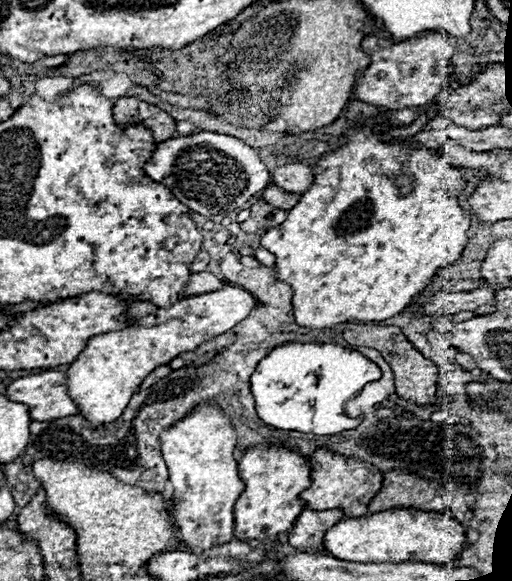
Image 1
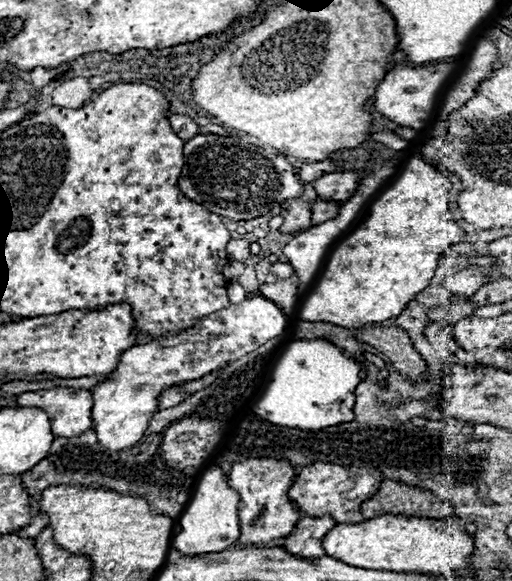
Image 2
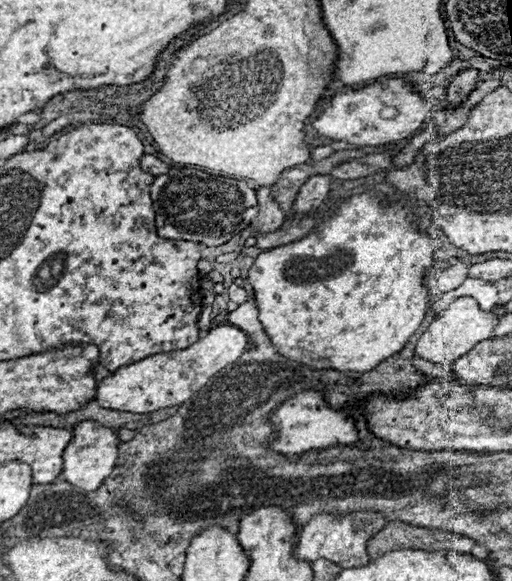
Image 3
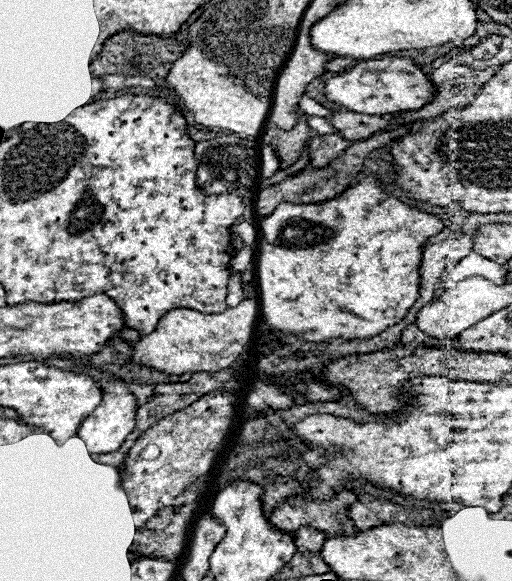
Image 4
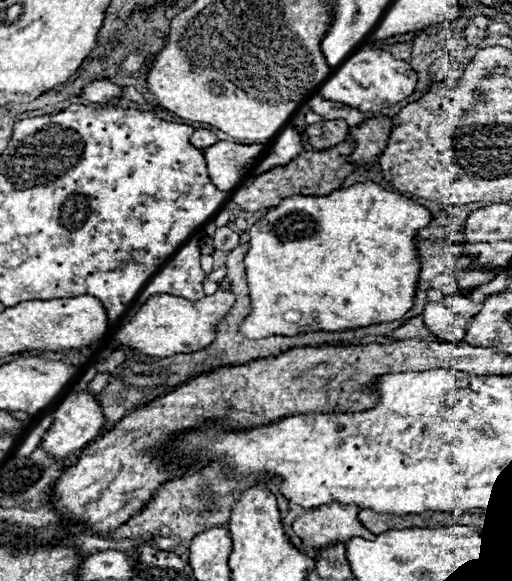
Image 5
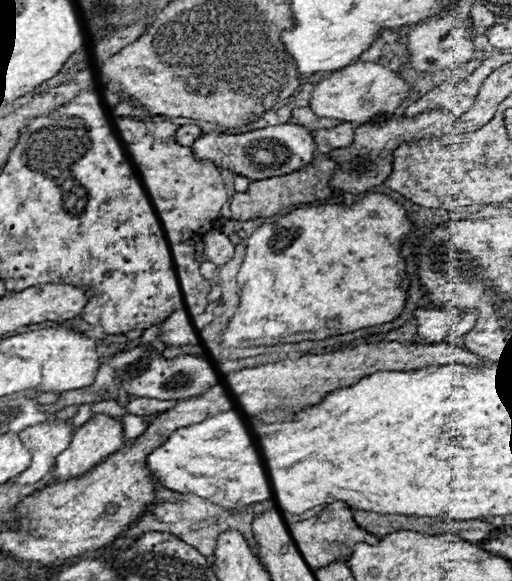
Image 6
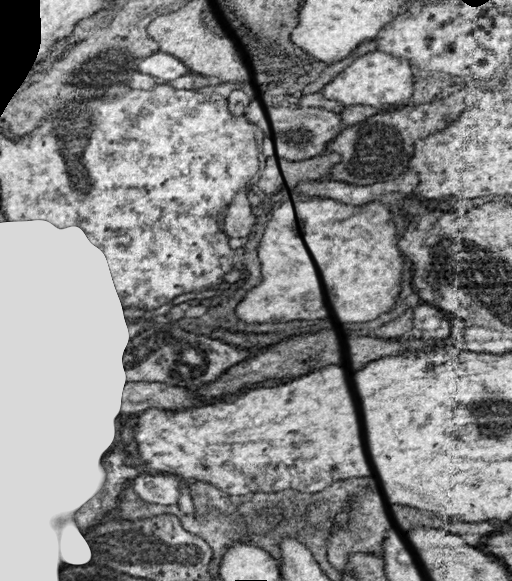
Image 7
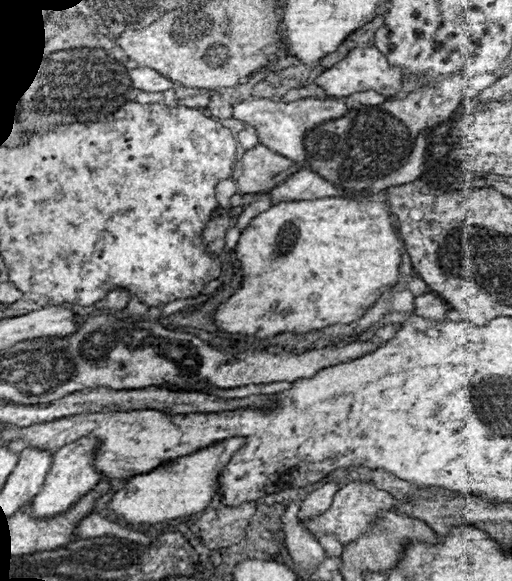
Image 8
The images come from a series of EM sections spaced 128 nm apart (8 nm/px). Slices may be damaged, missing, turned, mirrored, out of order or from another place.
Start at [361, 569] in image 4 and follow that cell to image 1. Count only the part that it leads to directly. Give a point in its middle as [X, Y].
[397, 535]

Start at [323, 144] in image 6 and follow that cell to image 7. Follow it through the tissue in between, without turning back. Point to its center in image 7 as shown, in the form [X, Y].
[355, 115]

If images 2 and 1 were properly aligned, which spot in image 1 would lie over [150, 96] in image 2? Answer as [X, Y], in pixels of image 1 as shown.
[132, 88]

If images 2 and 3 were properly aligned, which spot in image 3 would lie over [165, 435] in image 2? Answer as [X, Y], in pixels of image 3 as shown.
[139, 468]

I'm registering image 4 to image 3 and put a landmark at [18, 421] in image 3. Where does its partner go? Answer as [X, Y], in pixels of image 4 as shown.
[41, 374]

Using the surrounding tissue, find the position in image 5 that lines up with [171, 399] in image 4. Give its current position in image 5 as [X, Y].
[140, 386]

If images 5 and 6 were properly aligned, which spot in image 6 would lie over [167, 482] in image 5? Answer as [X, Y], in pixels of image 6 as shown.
[188, 481]

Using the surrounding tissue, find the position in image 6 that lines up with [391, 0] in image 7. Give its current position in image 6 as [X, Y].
[367, 10]

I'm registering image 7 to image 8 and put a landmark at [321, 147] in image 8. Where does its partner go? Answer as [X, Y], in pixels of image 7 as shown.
[323, 151]

